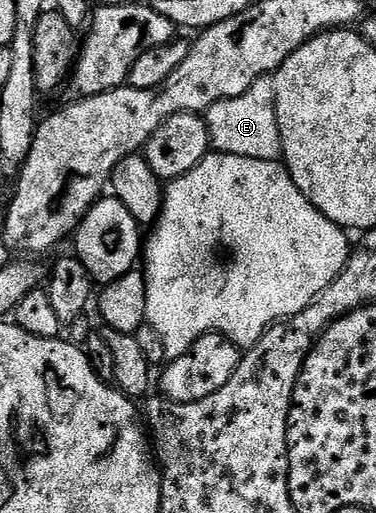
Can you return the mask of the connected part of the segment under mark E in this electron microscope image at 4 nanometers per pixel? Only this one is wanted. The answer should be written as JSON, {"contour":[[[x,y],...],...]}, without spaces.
{"contour":[[[272,78],[257,79],[247,93],[211,105],[203,115],[210,148],[218,155],[255,157],[255,161],[278,161],[282,158],[279,117],[275,113],[275,85]]]}

